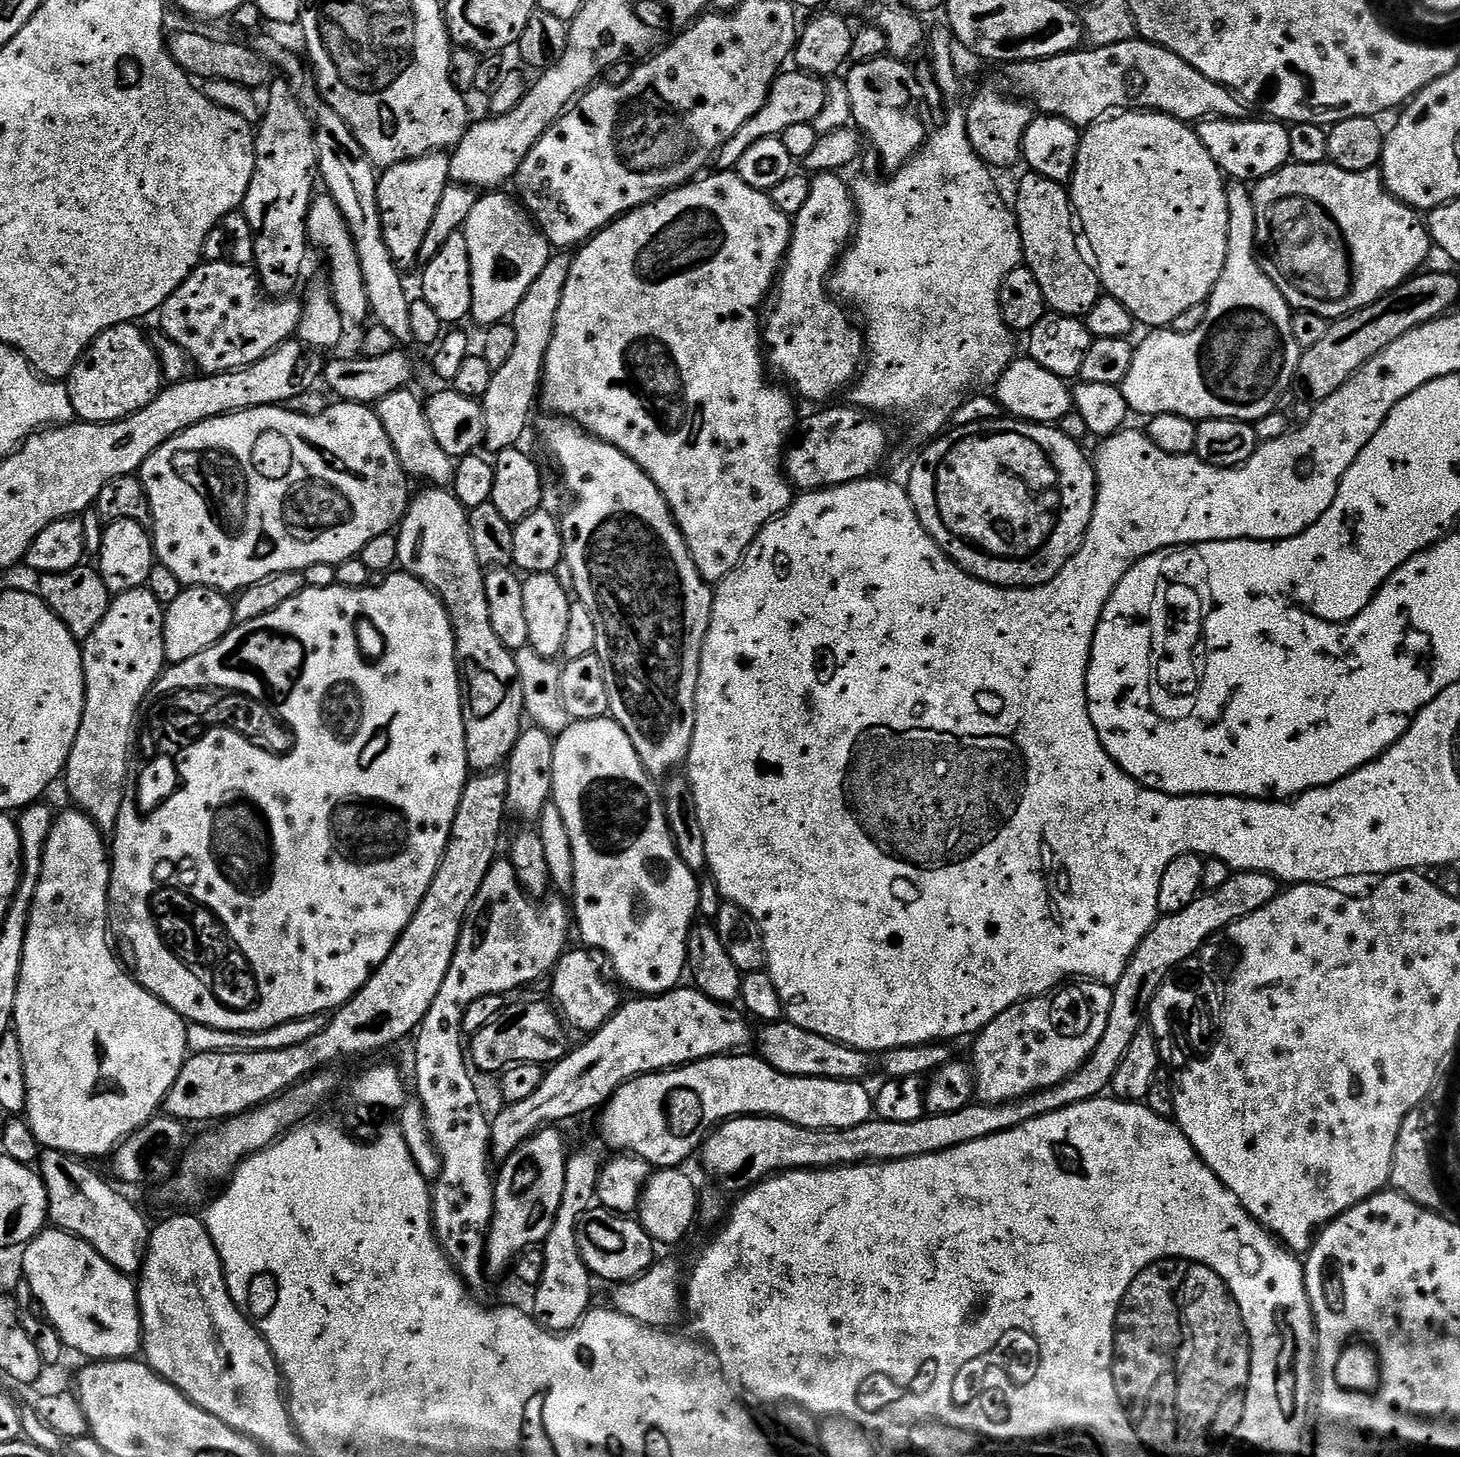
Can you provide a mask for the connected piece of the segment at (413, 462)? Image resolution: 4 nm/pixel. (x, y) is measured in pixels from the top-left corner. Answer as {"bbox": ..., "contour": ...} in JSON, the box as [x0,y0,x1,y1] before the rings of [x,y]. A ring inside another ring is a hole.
{"bbox":[374,388,456,489],"contour":[[[403,388],[382,398],[374,411],[382,422],[382,430],[386,430],[386,438],[390,438],[390,446],[394,446],[394,454],[398,454],[398,462],[403,466],[405,475],[414,480],[424,480],[427,485],[447,489],[452,485],[456,464],[454,457],[438,446],[434,433],[430,431],[424,405],[425,401],[419,400],[412,390]]]}

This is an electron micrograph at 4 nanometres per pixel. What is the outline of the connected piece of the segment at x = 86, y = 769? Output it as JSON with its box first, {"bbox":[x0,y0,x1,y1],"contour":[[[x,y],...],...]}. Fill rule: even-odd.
{"bbox":[62,586,166,834],"contour":[[[147,586],[142,587],[142,588],[135,588],[134,590],[130,590],[129,592],[121,592],[119,595],[115,597],[109,603],[108,609],[106,610],[106,618],[102,618],[102,622],[98,622],[98,630],[94,630],[94,634],[90,634],[87,636],[87,638],[82,641],[82,651],[84,653],[84,713],[82,714],[82,722],[78,726],[78,738],[74,738],[74,746],[70,750],[70,758],[68,759],[68,767],[64,769],[64,774],[62,777],[63,783],[68,783],[68,792],[70,795],[72,795],[72,800],[77,809],[81,812],[85,812],[87,816],[89,816],[92,821],[100,827],[100,831],[105,833],[105,834],[112,834],[115,833],[116,831],[116,823],[118,822],[118,814],[122,810],[122,802],[124,801],[124,787],[128,784],[128,770],[130,767],[130,761],[133,759],[132,756],[132,732],[134,736],[134,729],[137,727],[138,724],[138,717],[143,709],[144,702],[145,700],[148,699],[148,694],[151,692],[153,686],[156,684],[157,680],[160,679],[160,674],[161,672],[164,671],[166,667],[166,661],[164,658],[164,610],[165,610],[165,605],[160,604],[158,602],[158,598],[154,598],[154,594],[150,589],[148,589]]]}

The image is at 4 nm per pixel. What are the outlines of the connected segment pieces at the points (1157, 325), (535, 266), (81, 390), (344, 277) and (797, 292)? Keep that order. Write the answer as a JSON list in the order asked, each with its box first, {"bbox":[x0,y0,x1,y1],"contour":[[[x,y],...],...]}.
[{"bbox":[1070,110,1228,330],"contour":[[[1124,110],[1119,114],[1093,124],[1080,137],[1080,149],[1076,159],[1076,168],[1070,181],[1070,199],[1078,221],[1079,231],[1088,239],[1087,251],[1092,251],[1096,275],[1100,278],[1103,291],[1107,295],[1118,298],[1126,310],[1135,318],[1137,325],[1148,330],[1164,330],[1178,318],[1178,314],[1186,314],[1190,306],[1205,303],[1211,296],[1218,278],[1222,274],[1222,266],[1226,266],[1226,238],[1228,237],[1228,207],[1226,206],[1226,177],[1220,168],[1210,158],[1206,146],[1198,139],[1195,131],[1185,121],[1176,120],[1161,112],[1141,112],[1139,110]]]},{"bbox":[462,191,552,327],"contour":[[[491,191],[477,197],[474,209],[470,210],[462,229],[466,238],[467,250],[471,262],[471,319],[480,324],[479,327],[491,327],[493,324],[503,323],[511,317],[514,309],[525,297],[526,290],[533,285],[552,257],[552,247],[540,230],[529,220],[520,209],[515,197]]]},{"bbox":[67,323,162,424],"contour":[[[135,323],[131,324],[119,324],[114,326],[110,330],[106,330],[99,336],[97,340],[90,345],[88,349],[85,350],[84,355],[80,357],[80,360],[74,366],[74,370],[69,374],[67,378],[68,393],[70,394],[70,402],[74,406],[76,411],[76,420],[83,422],[85,424],[112,424],[116,420],[125,420],[128,416],[132,416],[136,412],[142,410],[151,403],[158,393],[162,391],[162,377],[160,375],[160,363],[158,358],[154,354],[154,350],[148,342],[148,336],[145,333],[140,333]]]},{"bbox":[308,194,370,325],"contour":[[[326,194],[317,195],[308,211],[308,243],[315,251],[317,248],[324,255],[325,262],[328,263],[326,280],[331,287],[332,297],[338,306],[340,315],[349,325],[360,324],[364,319],[367,321],[370,313],[357,250],[336,203]]]},{"bbox":[762,172,866,406],"contour":[[[835,172],[811,177],[810,198],[794,217],[788,254],[770,296],[768,317],[762,320],[767,367],[776,371],[781,381],[789,380],[801,401],[813,400],[816,406],[835,401],[832,399],[859,377],[866,356],[865,333],[852,325],[849,313],[830,295],[832,269],[848,247],[857,219],[849,185],[840,178]]]}]

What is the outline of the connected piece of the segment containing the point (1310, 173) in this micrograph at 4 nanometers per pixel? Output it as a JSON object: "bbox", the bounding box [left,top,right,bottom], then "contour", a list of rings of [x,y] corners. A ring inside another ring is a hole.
{"bbox":[1252,162,1434,322],"contour":[[[1289,162],[1285,168],[1280,168],[1274,174],[1255,181],[1252,188],[1252,201],[1256,215],[1256,260],[1260,264],[1260,269],[1264,271],[1266,278],[1270,278],[1270,282],[1274,282],[1274,286],[1278,286],[1282,298],[1286,298],[1286,302],[1292,309],[1297,312],[1313,312],[1324,316],[1330,322],[1339,320],[1341,316],[1354,314],[1378,302],[1395,288],[1401,288],[1407,280],[1412,279],[1425,267],[1423,264],[1427,262],[1428,255],[1434,252],[1432,238],[1428,235],[1428,226],[1422,219],[1421,213],[1396,199],[1395,196],[1391,196],[1388,189],[1384,187],[1383,175],[1376,168],[1365,172],[1347,172],[1327,162],[1314,166]]]}

